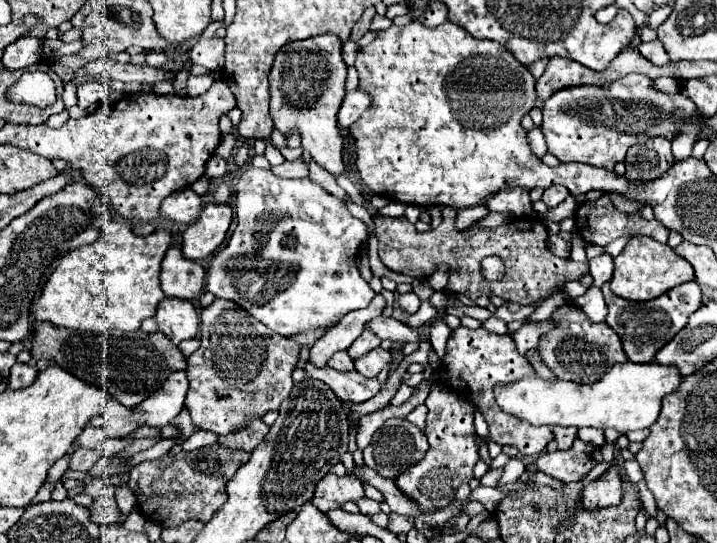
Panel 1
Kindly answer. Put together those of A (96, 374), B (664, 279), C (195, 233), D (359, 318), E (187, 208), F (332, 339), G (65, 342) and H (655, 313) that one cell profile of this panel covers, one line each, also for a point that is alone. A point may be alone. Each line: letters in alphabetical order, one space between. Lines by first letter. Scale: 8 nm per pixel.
A G
B
C
D F
E
H

